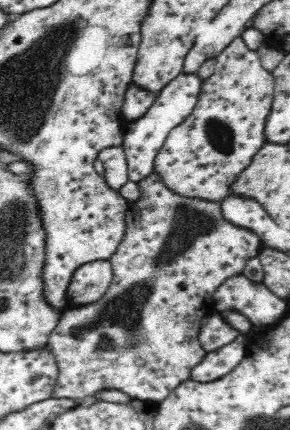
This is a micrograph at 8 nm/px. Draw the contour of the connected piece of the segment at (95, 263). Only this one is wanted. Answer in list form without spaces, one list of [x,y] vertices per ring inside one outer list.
[[[96,259],[79,266],[74,271],[68,288],[68,308],[101,299],[111,278],[111,264],[106,259]]]

